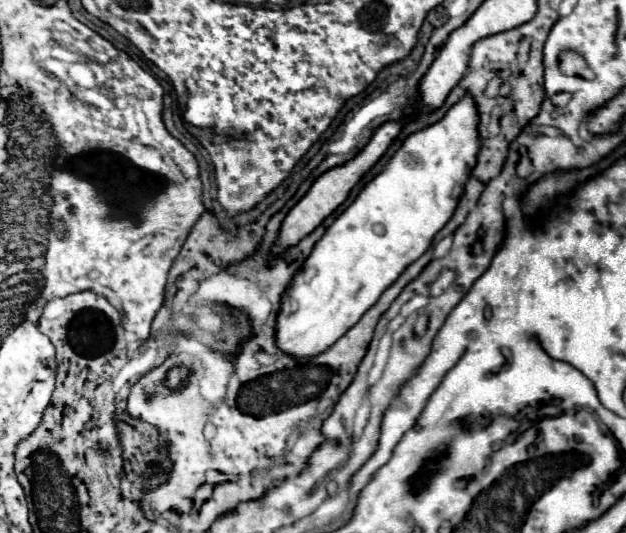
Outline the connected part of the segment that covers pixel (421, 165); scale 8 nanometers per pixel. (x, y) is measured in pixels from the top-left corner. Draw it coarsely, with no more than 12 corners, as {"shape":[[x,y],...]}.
{"shape":[[465,94],[409,134],[283,296],[325,352],[453,216],[481,144]]}

